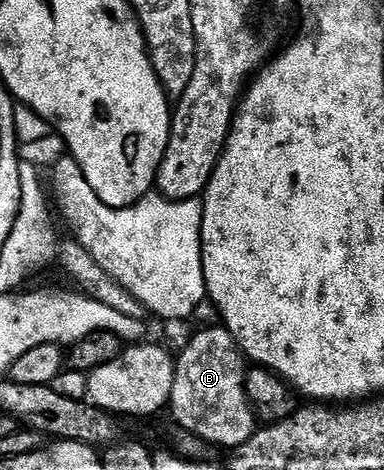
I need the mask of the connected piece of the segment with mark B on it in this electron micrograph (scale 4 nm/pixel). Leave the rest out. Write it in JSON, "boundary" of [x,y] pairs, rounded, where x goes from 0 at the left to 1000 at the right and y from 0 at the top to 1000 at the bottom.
{"boundary":[[[560,689],[549,702],[526,702],[518,711],[500,713],[495,730],[477,740],[474,755],[461,755],[453,781],[453,815],[438,872],[440,879],[453,879],[453,889],[464,896],[456,900],[471,913],[521,928],[549,951],[617,953],[635,947],[667,913],[667,877],[641,849],[635,806],[643,785],[635,755],[622,745],[615,723],[576,691]]]}

